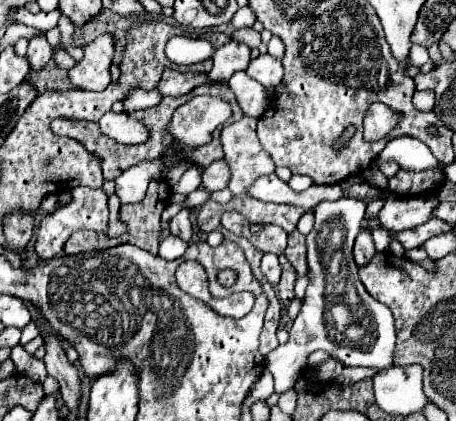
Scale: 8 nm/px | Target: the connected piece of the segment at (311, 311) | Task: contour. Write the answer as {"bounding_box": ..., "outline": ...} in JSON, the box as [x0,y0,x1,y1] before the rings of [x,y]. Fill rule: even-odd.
{"bounding_box":[266,198,396,394],"outline":[[[338,198],[334,202],[324,200],[320,204],[314,206],[314,228],[312,232],[306,236],[306,258],[308,258],[308,278],[310,284],[306,288],[306,296],[302,300],[302,310],[296,316],[292,328],[290,328],[290,340],[286,342],[286,346],[278,346],[276,350],[272,350],[266,356],[266,368],[272,372],[274,382],[276,382],[276,392],[282,394],[288,388],[292,388],[296,384],[296,380],[302,376],[302,372],[306,370],[306,358],[310,352],[314,350],[324,350],[330,356],[342,360],[346,366],[370,366],[370,368],[390,368],[394,364],[394,346],[396,346],[396,328],[394,328],[394,318],[392,312],[388,310],[388,306],[384,306],[382,302],[374,300],[364,284],[358,278],[358,266],[354,262],[352,256],[352,246],[354,246],[354,238],[360,232],[360,224],[364,220],[364,212],[366,212],[366,204],[360,200],[352,200],[352,198]],[[334,306],[344,306],[346,310],[350,310],[350,322],[344,328],[338,328],[334,318],[332,318],[332,308]]]}

